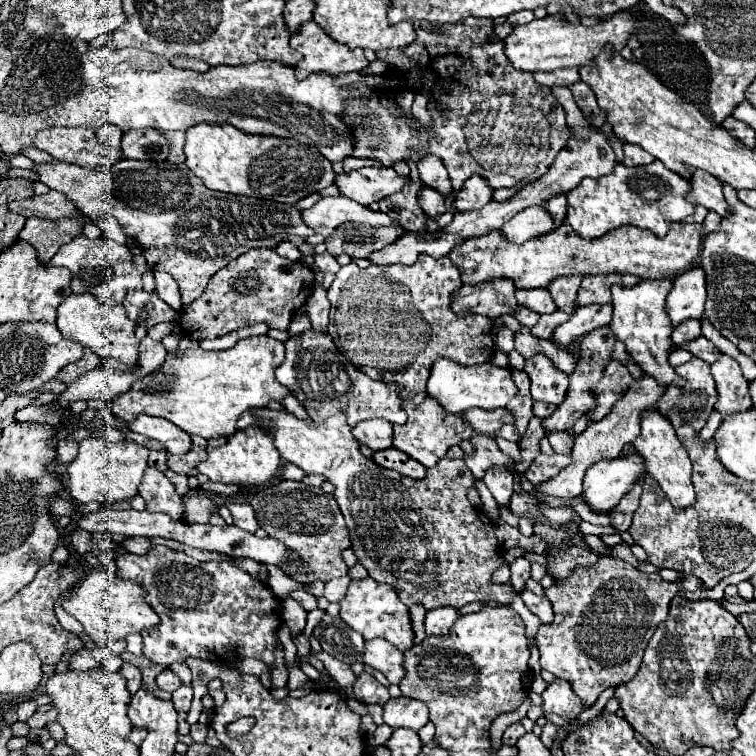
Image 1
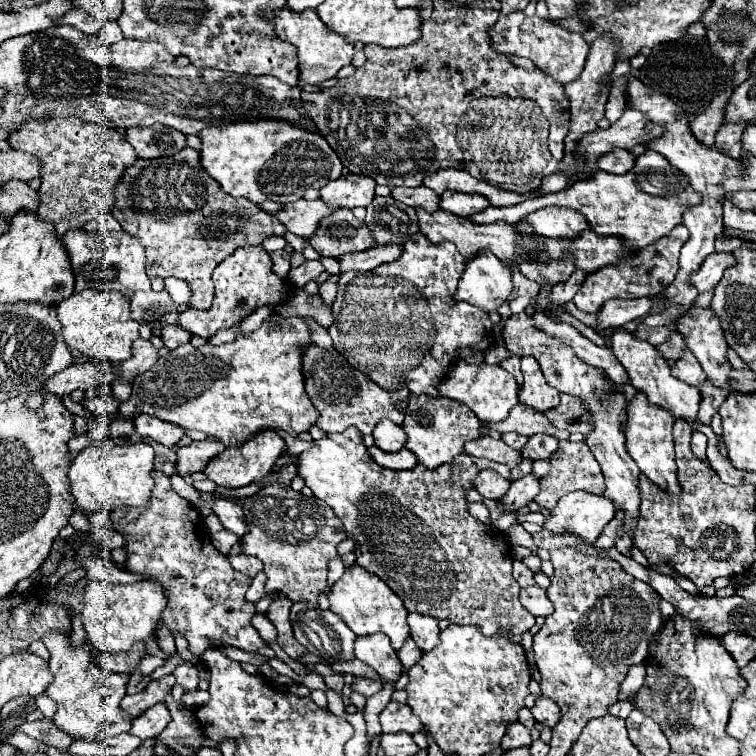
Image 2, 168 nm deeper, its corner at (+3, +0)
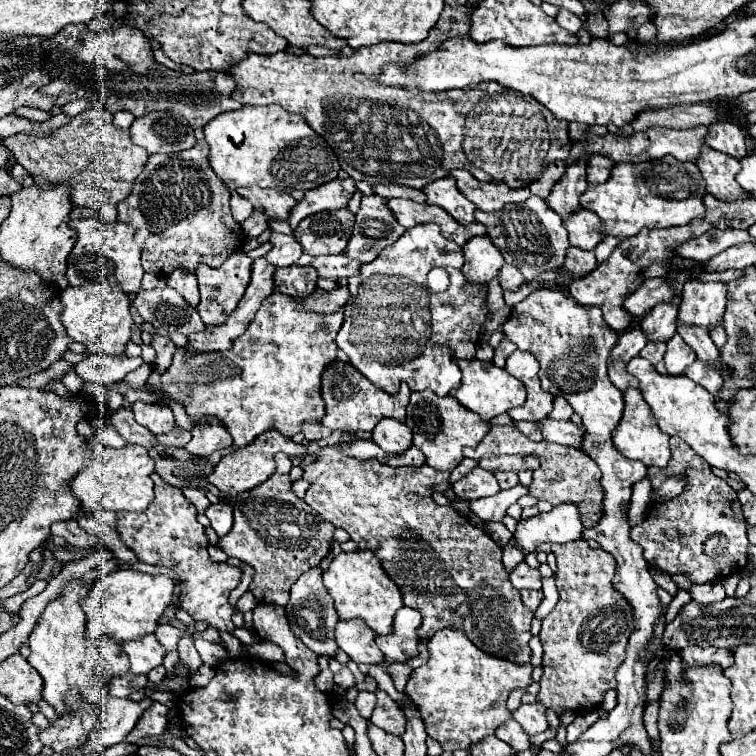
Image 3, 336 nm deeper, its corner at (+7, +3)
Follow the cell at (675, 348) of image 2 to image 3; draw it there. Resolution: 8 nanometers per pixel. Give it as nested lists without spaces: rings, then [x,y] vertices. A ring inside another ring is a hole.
[[[648,342],[648,346],[640,352],[642,358],[650,360],[652,364],[658,364],[666,352],[666,342]]]

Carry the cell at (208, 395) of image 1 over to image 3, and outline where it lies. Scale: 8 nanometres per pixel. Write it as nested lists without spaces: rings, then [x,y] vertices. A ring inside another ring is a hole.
[[[274,292],[274,294],[270,294],[270,298],[266,298],[266,300],[262,302],[262,306],[260,306],[260,310],[256,312],[254,320],[250,322],[250,326],[246,328],[246,332],[244,332],[240,338],[234,340],[234,344],[232,344],[230,350],[224,350],[224,352],[196,352],[196,350],[176,348],[176,352],[174,352],[174,356],[172,356],[172,364],[170,364],[164,372],[158,372],[156,368],[152,368],[152,372],[150,372],[146,384],[144,384],[142,388],[138,388],[138,390],[128,390],[128,392],[124,394],[124,400],[126,400],[128,404],[134,404],[134,402],[138,402],[138,400],[156,404],[156,402],[166,402],[166,398],[170,398],[170,400],[174,400],[174,402],[178,402],[178,404],[184,406],[184,410],[188,412],[188,416],[190,416],[192,422],[206,422],[206,418],[218,418],[218,420],[226,426],[226,430],[230,432],[230,436],[232,436],[236,448],[248,446],[256,436],[260,436],[260,434],[266,432],[266,430],[278,430],[280,434],[284,434],[284,436],[290,438],[290,436],[294,436],[294,434],[298,434],[298,432],[302,430],[302,424],[304,424],[306,420],[320,420],[320,418],[324,416],[324,402],[322,402],[322,398],[320,398],[318,382],[320,382],[322,370],[324,370],[332,360],[336,360],[336,342],[334,342],[334,338],[336,338],[340,326],[342,326],[342,308],[340,308],[338,312],[330,314],[330,316],[326,316],[326,314],[316,314],[316,312],[304,312],[304,310],[298,310],[298,308],[296,308],[296,304],[294,304],[294,300],[292,300],[290,296],[286,296],[286,294],[276,294],[276,292]]]

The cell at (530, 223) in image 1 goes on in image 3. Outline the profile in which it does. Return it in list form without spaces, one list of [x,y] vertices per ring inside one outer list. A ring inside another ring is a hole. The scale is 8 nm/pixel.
[[[580,208],[572,214],[568,214],[566,218],[562,218],[562,222],[568,230],[568,238],[570,238],[572,246],[578,246],[584,250],[594,250],[596,244],[600,242],[602,220],[594,212]]]

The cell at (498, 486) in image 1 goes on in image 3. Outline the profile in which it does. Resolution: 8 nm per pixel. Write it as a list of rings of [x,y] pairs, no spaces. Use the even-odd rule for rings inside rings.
[[[476,466],[470,474],[466,474],[464,478],[460,478],[458,482],[452,484],[452,490],[458,496],[476,500],[476,498],[484,498],[484,496],[492,496],[500,490],[494,474],[490,470],[484,470],[482,466]]]

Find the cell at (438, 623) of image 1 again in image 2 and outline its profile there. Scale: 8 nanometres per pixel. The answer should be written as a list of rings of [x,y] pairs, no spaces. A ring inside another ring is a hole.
[[[408,613],[408,625],[410,625],[410,635],[420,651],[426,653],[440,643],[440,639],[438,639],[440,629],[438,629],[438,621],[434,617],[420,615],[420,613]]]

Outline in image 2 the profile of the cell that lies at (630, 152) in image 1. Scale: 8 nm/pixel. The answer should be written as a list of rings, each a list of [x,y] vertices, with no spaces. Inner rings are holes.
[[[614,149],[610,153],[606,153],[606,157],[598,159],[598,169],[606,171],[606,173],[614,173],[614,175],[624,175],[626,171],[632,169],[636,157],[626,153],[626,149]]]

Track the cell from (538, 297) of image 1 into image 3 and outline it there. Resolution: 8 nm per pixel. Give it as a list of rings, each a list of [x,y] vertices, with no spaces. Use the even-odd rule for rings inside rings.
[[[504,264],[502,274],[500,274],[498,280],[500,280],[502,290],[510,290],[510,292],[516,292],[520,288],[520,284],[524,282],[520,270],[516,266],[512,266],[512,264]]]

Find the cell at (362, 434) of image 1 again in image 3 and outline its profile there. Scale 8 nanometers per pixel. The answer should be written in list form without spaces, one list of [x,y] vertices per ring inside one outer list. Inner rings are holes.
[[[382,418],[372,430],[372,440],[390,454],[400,454],[412,446],[412,430],[394,418]]]

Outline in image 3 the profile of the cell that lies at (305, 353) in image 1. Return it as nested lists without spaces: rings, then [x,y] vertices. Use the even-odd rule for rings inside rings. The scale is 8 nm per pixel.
[[[334,360],[324,368],[320,392],[322,392],[322,400],[326,402],[326,416],[322,418],[322,424],[328,426],[330,430],[348,430],[348,432],[358,432],[358,430],[372,432],[376,422],[382,418],[394,418],[404,422],[406,406],[410,398],[410,388],[406,382],[400,384],[398,394],[386,394],[378,390],[366,376],[362,376],[352,364],[340,360]]]

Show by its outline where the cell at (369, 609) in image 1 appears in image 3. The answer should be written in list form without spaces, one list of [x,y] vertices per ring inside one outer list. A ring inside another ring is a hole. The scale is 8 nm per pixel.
[[[340,552],[324,572],[324,586],[336,604],[336,612],[340,620],[360,618],[364,620],[376,634],[390,634],[394,630],[394,616],[398,608],[402,608],[402,596],[398,586],[388,580],[386,572],[378,564],[378,558],[370,552]]]

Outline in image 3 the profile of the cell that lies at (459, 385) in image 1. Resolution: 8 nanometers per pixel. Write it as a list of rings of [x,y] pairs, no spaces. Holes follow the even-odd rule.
[[[478,358],[458,360],[458,366],[462,370],[462,384],[456,390],[452,390],[452,396],[462,406],[476,412],[484,422],[488,422],[490,418],[494,418],[502,412],[508,412],[514,406],[520,406],[526,400],[526,390],[522,386],[522,382],[518,378],[514,378],[508,370],[498,368],[492,362],[480,362]]]

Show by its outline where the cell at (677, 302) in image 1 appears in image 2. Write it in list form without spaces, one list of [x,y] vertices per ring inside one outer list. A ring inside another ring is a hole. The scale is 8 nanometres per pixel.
[[[712,253],[710,257],[706,257],[706,261],[702,263],[702,267],[698,269],[698,273],[690,275],[690,283],[700,291],[708,291],[712,289],[712,285],[718,285],[718,281],[722,279],[724,271],[734,267],[738,261],[734,259],[732,253]]]

